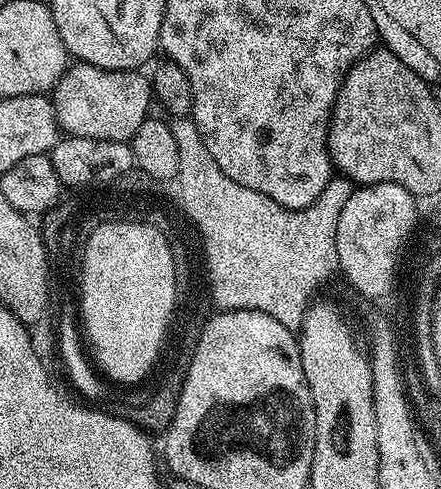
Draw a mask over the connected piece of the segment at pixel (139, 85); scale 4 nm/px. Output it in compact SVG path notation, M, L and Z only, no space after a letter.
M77 61L69 65L60 77L60 83L54 91L56 121L61 131L68 136L90 136L94 140L118 140L128 142L138 132L140 125L150 117L151 106L154 106L152 83L147 73L140 70L103 70L94 64Z

